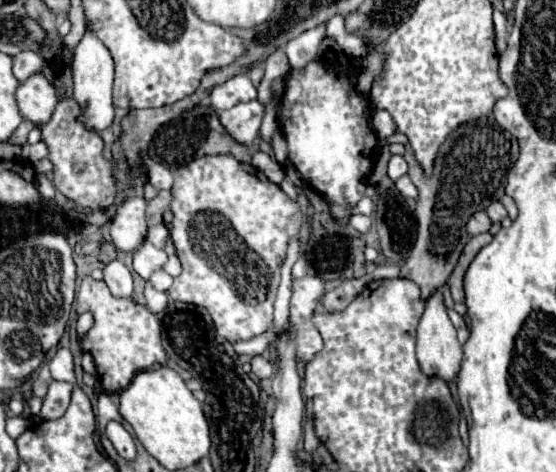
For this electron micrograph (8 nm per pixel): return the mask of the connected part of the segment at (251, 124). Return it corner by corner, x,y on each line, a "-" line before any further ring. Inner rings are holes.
255,99
245,105
235,105
227,111
223,111
219,117
221,117
223,127
235,141
251,147
257,141
263,111
265,111
265,105

